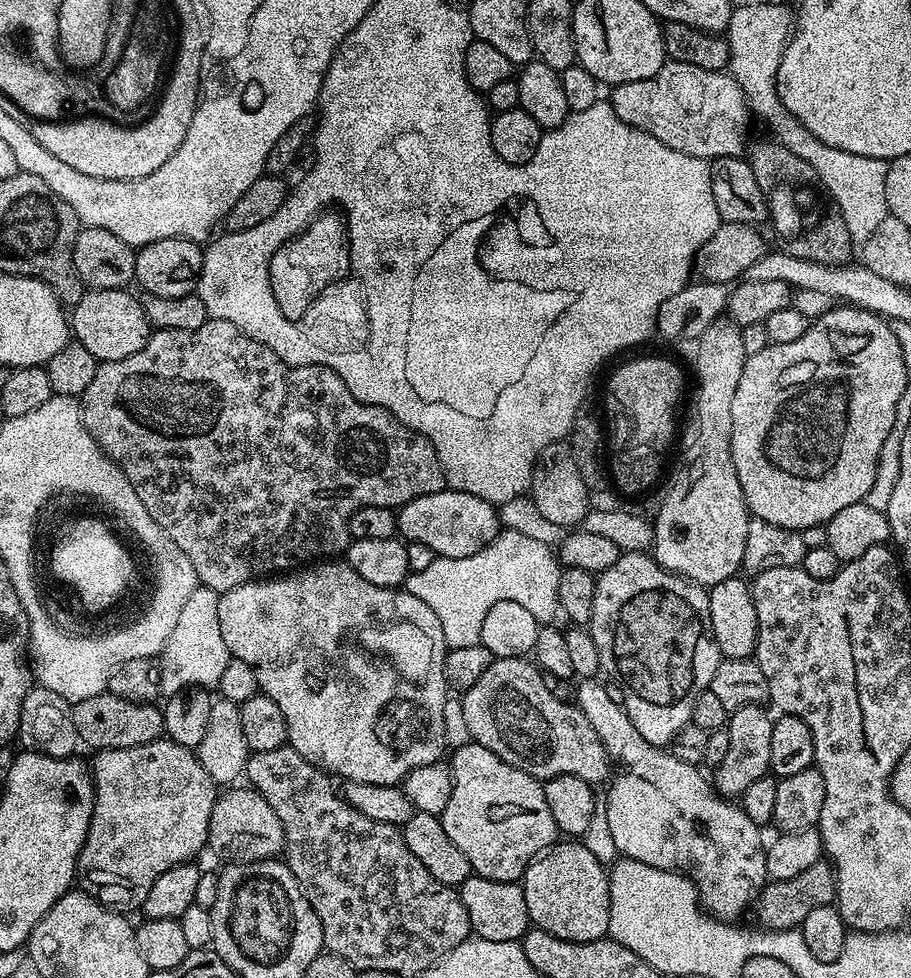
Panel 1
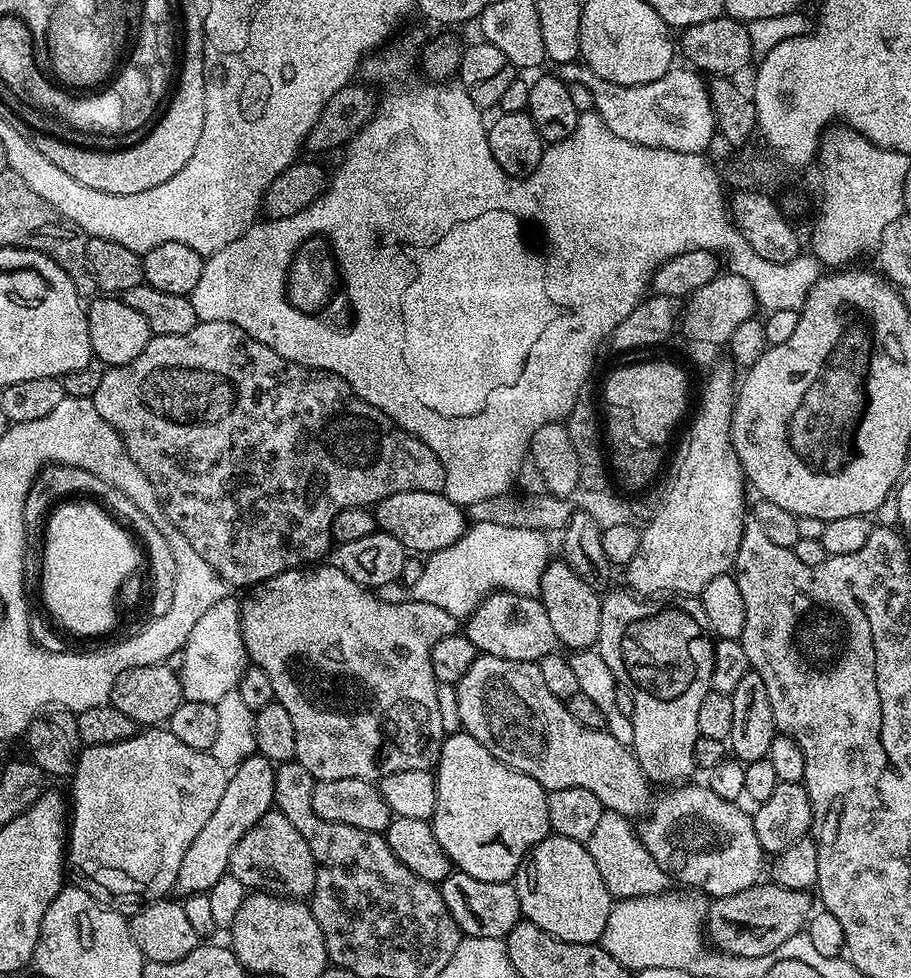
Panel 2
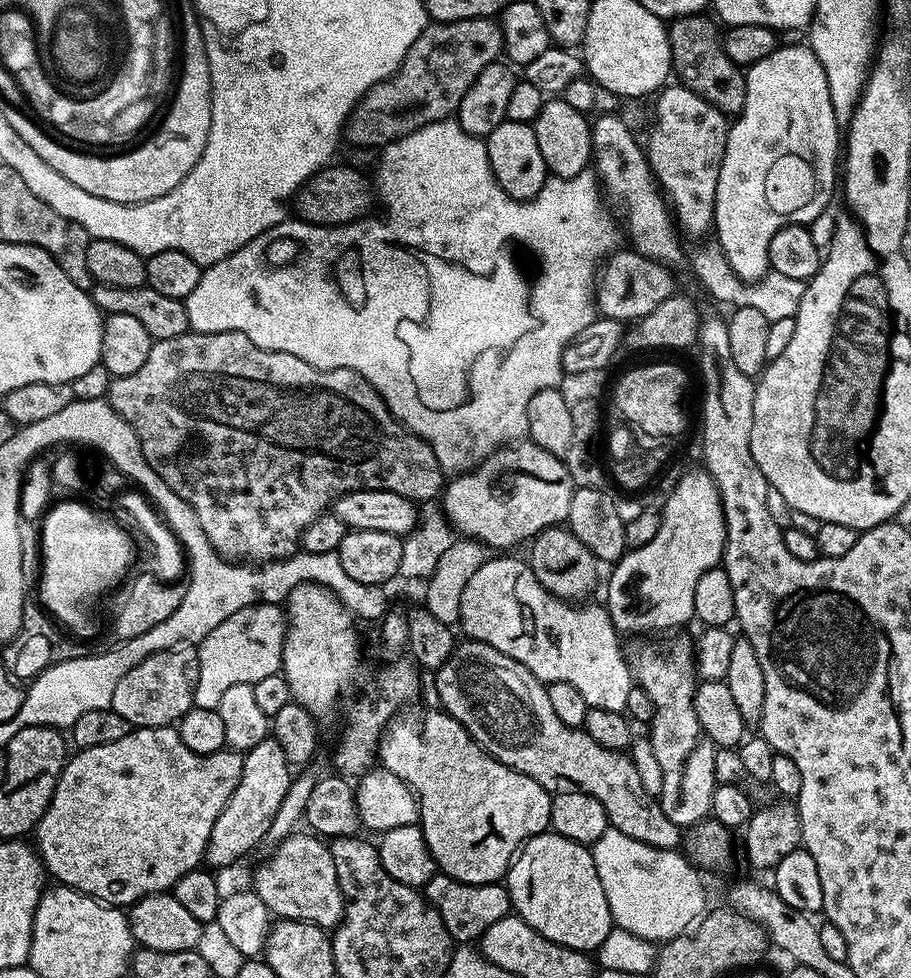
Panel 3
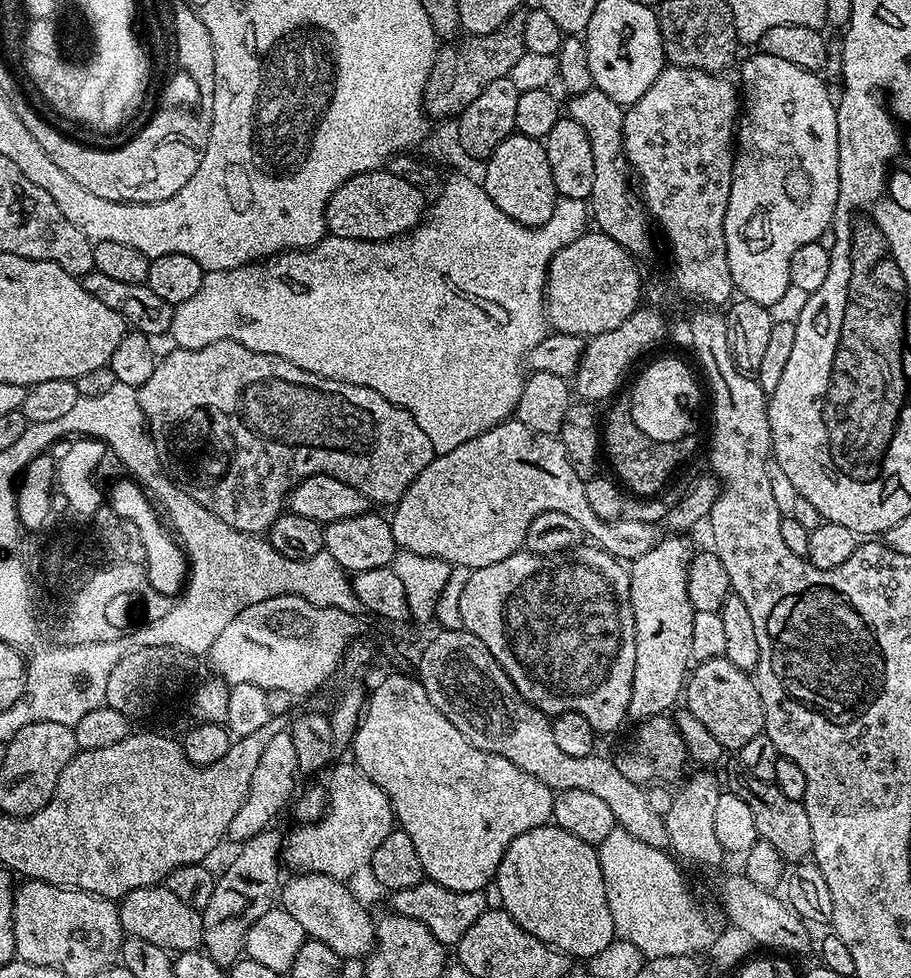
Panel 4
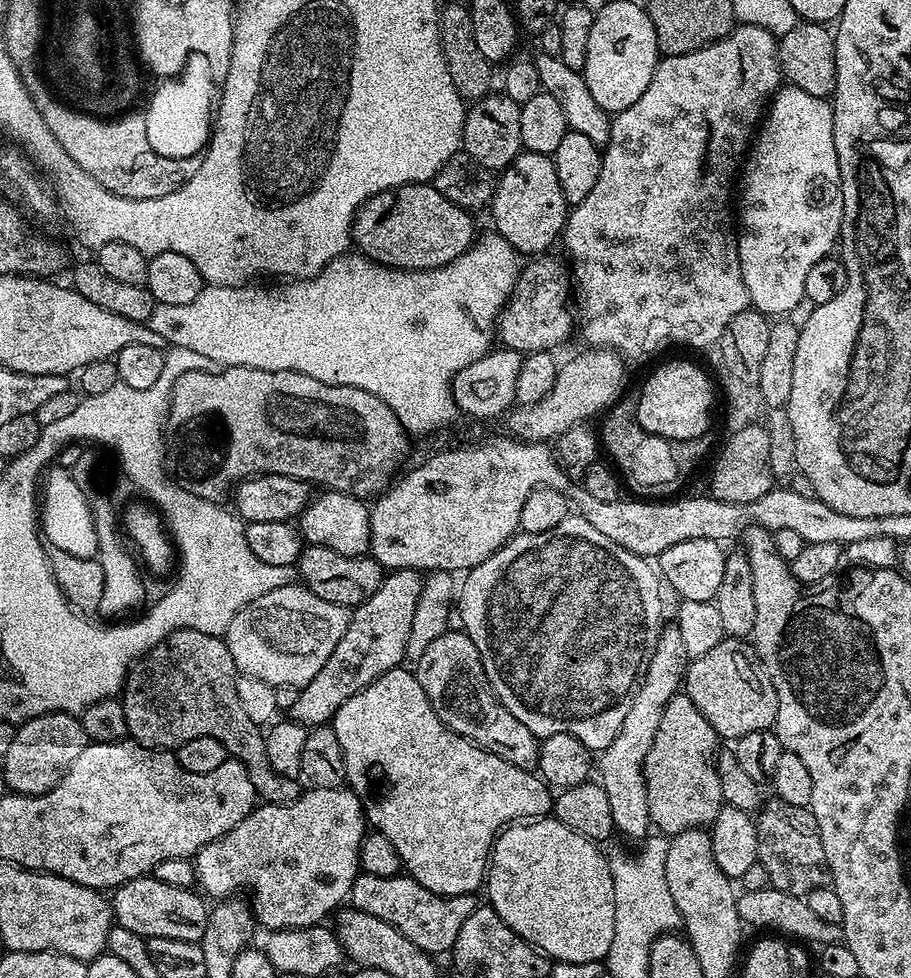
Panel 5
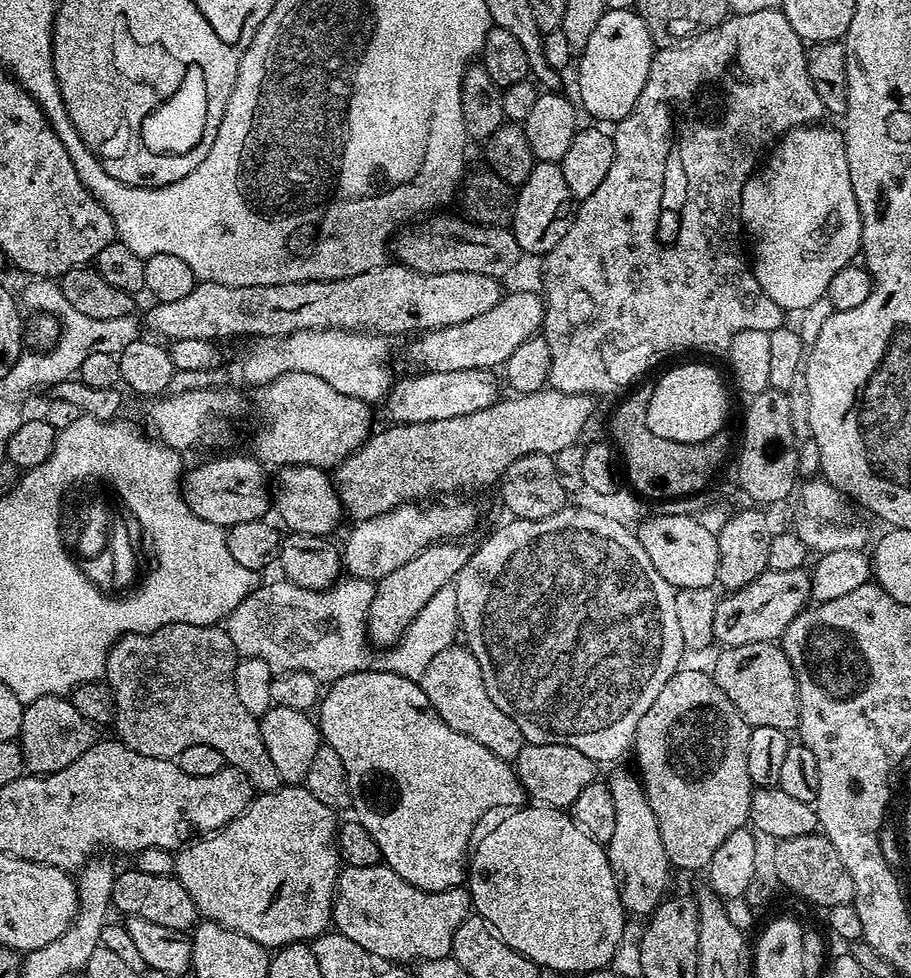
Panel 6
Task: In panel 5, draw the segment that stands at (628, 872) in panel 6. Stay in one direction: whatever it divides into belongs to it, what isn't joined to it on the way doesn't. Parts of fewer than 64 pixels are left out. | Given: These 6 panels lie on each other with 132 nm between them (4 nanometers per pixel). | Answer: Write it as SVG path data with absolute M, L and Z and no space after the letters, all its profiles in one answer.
M665 627L660 634L660 641L651 649L647 669L639 688L636 689L636 696L632 699L630 714L626 714L626 719L622 722L622 730L614 738L614 742L610 742L610 746L606 746L599 753L598 783L606 790L606 798L610 801L610 814L614 814L616 832L628 840L640 842L649 835L650 821L644 777L646 754L650 754L654 734L658 734L658 726L662 726L664 707L681 691L689 663L686 646L682 646L679 627Z

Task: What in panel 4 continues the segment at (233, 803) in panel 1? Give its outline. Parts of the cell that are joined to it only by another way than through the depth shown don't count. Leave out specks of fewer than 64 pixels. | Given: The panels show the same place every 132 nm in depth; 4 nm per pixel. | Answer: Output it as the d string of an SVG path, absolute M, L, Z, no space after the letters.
M321 872L292 874L283 881L278 892L278 900L305 930L308 938L326 942L334 954L345 961L363 958L372 951L376 942L376 926L373 913L364 909L364 904L348 889L349 885Z

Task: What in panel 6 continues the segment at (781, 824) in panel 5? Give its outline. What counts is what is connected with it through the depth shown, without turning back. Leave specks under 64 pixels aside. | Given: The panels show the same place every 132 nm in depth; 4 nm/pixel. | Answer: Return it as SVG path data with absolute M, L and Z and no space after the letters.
M819 831L802 834L801 837L786 837L775 846L777 848L772 852L772 872L780 879L782 887L789 888L808 904L817 904L821 910L846 906L855 901L854 882L846 866L842 866L842 858L838 858L834 842L830 842Z

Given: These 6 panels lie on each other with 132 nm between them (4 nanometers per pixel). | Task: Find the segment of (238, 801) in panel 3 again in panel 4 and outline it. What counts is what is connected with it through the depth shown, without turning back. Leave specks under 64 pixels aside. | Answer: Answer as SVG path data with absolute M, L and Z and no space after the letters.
M284 731L275 735L262 753L262 759L258 761L258 767L254 769L254 778L250 778L250 790L246 794L246 802L234 814L230 821L227 839L229 841L243 842L254 838L260 832L267 832L273 827L276 815L289 807L294 793L297 791L296 776L301 775L298 766L298 758L294 754L294 738L291 731Z

